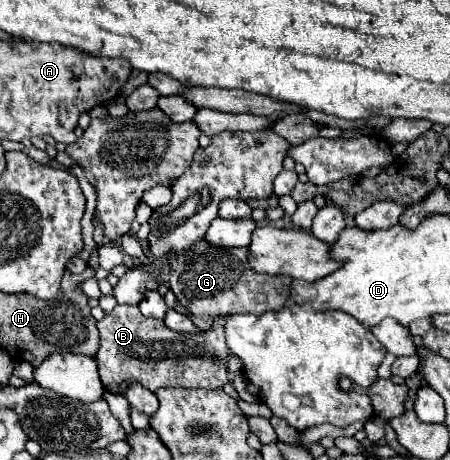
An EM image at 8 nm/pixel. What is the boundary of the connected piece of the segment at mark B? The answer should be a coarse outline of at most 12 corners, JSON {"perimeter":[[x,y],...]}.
{"perimeter":[[139,306],[99,328],[101,384],[217,390],[229,382],[223,320],[201,336]]}

